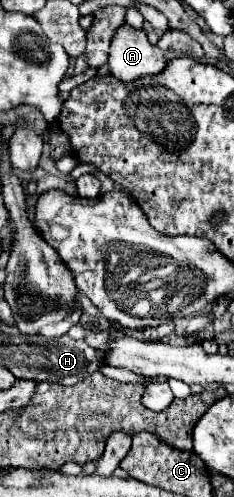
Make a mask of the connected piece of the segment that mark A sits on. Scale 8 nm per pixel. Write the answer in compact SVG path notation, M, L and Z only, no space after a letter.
M127 23L117 29L109 49L109 71L123 83L133 83L145 75L157 75L165 69L165 53L147 41L143 31Z

